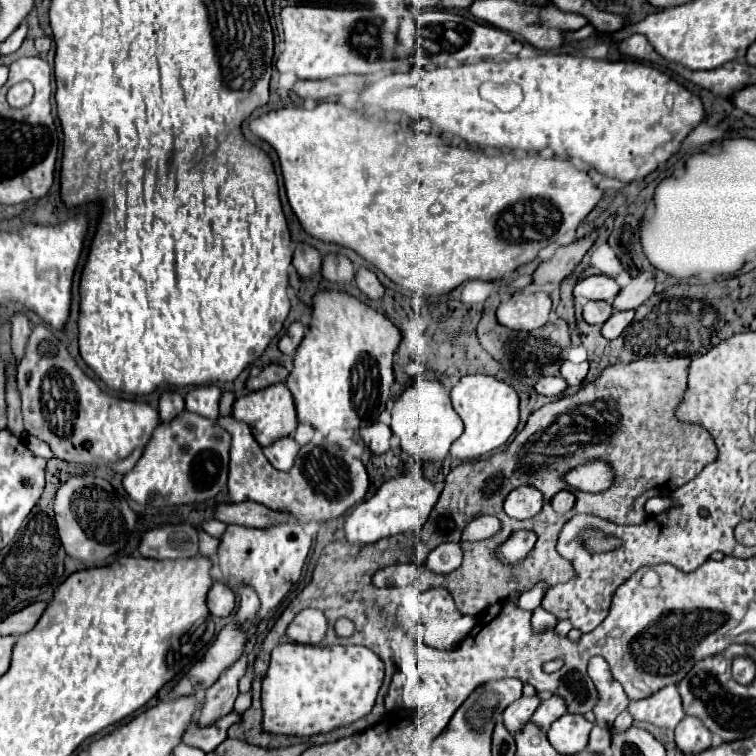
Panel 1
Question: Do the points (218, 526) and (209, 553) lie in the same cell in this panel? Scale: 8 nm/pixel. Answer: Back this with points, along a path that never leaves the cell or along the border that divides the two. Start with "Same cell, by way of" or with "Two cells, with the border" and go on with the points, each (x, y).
Two cells, with the border (201, 528), (209, 536), (215, 537), (217, 540), (220, 540)

